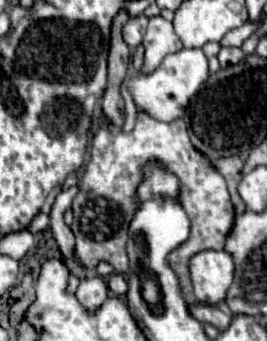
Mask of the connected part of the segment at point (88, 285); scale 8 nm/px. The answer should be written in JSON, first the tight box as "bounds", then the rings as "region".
{"bounds":[78,277,108,311],"region":[[[90,277],[90,279],[82,279],[78,285],[78,301],[88,309],[88,311],[96,311],[108,297],[108,285],[102,277]]]}

